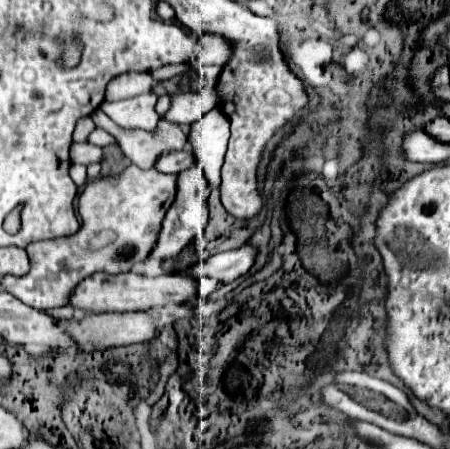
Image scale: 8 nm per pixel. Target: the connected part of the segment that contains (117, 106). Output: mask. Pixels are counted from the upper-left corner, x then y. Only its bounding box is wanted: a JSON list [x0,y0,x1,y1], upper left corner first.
[103,95,161,133]

